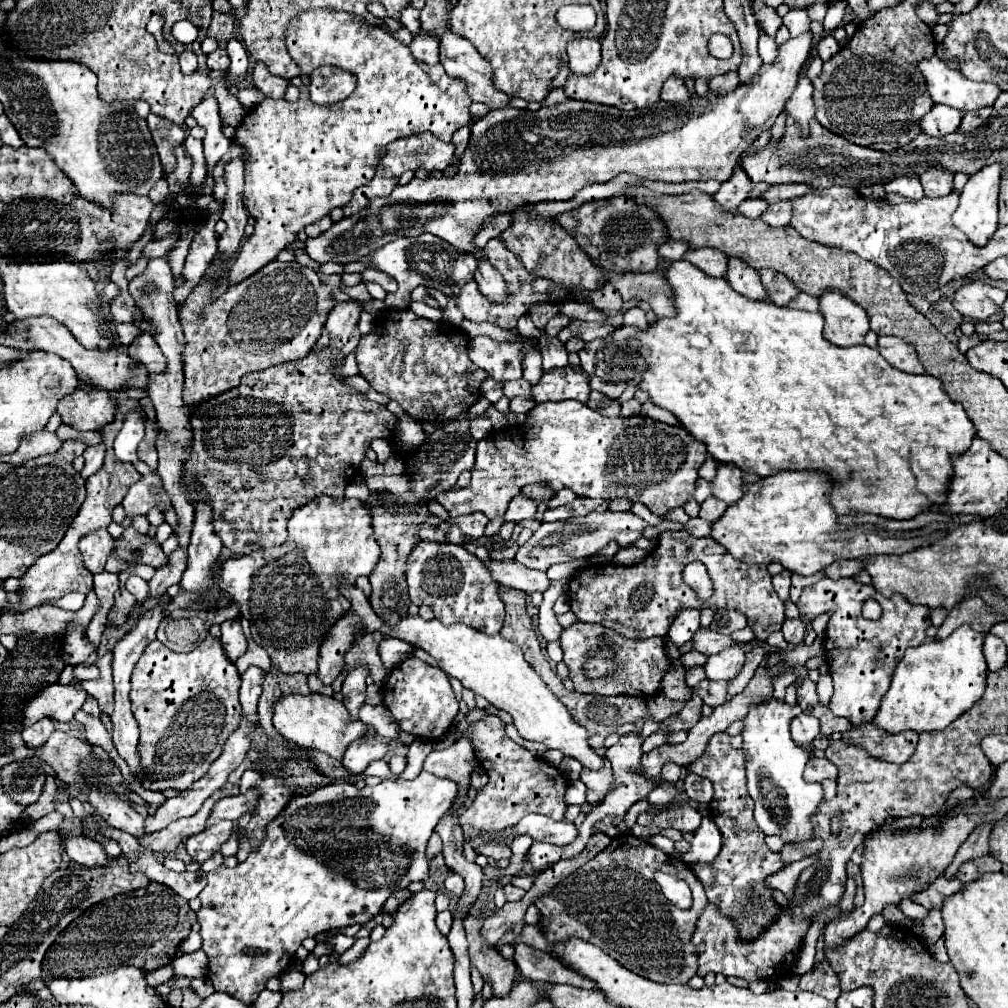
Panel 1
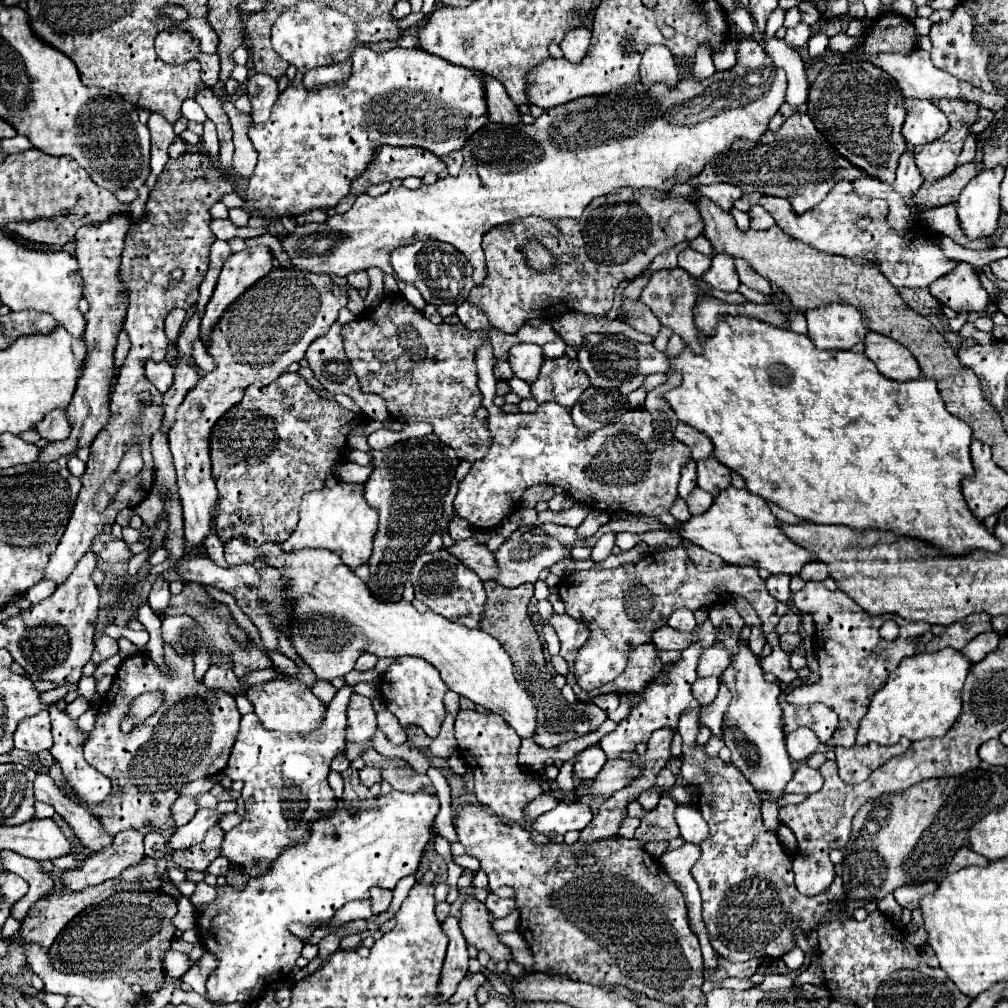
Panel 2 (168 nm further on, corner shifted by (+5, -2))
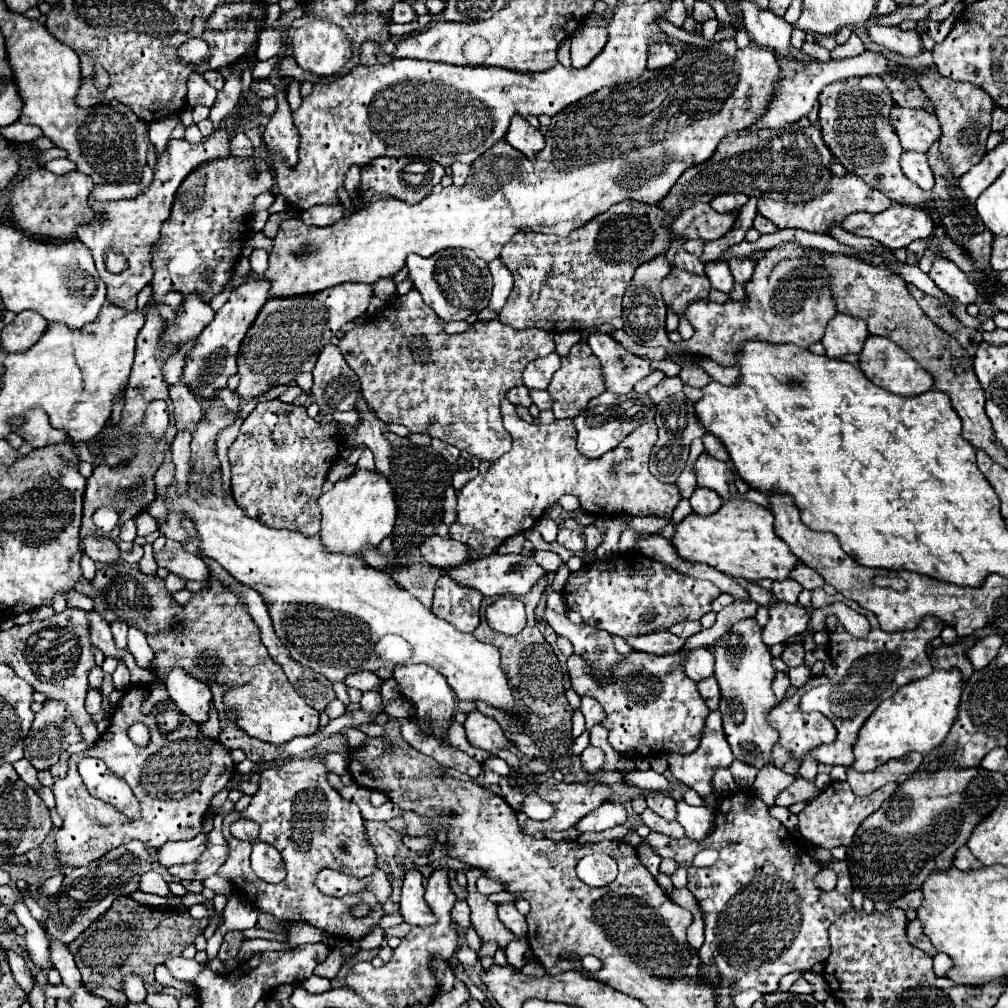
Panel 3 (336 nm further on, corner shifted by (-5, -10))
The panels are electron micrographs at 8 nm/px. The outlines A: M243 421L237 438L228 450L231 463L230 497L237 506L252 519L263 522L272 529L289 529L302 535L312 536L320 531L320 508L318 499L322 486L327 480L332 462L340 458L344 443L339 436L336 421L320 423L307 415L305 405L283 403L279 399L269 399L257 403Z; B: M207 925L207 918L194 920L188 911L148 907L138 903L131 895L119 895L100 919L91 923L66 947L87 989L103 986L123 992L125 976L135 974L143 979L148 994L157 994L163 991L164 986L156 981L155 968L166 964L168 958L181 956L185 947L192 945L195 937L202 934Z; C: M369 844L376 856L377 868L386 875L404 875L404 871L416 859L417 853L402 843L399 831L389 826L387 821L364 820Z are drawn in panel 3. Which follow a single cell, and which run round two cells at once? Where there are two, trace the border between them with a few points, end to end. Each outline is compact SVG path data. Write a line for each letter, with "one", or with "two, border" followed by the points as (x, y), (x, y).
A: one
B: one
C: one

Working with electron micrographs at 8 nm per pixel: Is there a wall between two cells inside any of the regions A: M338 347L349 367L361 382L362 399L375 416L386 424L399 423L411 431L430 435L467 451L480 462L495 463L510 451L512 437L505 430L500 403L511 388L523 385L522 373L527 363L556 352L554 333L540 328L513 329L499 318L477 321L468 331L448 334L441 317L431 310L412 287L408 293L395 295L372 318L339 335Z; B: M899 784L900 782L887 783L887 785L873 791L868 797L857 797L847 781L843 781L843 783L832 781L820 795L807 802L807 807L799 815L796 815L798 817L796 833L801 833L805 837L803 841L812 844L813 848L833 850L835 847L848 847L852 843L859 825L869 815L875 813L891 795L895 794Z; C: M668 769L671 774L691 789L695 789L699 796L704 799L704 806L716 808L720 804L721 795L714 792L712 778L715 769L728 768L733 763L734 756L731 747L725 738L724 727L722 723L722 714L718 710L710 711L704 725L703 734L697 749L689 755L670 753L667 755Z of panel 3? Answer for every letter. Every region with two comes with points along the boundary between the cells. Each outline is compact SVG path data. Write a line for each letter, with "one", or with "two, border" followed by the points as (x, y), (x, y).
A: one
B: one
C: one

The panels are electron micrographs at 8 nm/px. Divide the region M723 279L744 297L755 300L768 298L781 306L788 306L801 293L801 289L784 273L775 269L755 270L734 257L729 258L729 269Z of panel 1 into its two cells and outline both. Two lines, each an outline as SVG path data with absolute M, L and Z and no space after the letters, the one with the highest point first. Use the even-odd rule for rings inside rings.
M729 258L729 269L723 279L744 297L755 300L768 298L767 286L762 284L759 270L750 267L742 259Z
M761 269L759 273L762 284L767 286L768 299L777 305L788 306L801 293L801 289L784 273L778 273L775 269Z

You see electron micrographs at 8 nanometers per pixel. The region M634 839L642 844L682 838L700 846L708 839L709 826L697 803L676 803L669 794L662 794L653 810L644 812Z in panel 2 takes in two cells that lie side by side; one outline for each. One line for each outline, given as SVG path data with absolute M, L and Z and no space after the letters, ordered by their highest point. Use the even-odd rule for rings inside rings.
M662 794L658 805L653 810L644 812L640 827L635 830L634 839L642 844L649 842L668 841L680 837L679 826L675 815L678 803L669 794Z
M679 803L675 819L682 840L700 846L700 843L708 839L709 826L703 819L697 803Z

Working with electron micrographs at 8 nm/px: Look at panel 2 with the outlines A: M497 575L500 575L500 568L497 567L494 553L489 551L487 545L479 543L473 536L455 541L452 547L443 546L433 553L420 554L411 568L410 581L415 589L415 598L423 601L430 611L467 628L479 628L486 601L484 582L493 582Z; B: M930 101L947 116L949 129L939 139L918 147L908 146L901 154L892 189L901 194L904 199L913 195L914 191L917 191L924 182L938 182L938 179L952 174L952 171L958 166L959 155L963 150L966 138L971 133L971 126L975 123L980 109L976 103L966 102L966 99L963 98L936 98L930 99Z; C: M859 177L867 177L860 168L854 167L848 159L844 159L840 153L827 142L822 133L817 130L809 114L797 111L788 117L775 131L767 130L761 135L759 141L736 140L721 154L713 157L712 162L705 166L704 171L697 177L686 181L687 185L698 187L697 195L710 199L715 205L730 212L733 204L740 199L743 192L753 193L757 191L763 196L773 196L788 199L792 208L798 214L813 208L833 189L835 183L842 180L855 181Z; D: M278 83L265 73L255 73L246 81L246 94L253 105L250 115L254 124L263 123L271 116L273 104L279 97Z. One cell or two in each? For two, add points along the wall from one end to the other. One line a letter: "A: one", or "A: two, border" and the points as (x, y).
A: two, border (441, 548), (446, 549), (460, 560), (483, 582)
B: two, border (914, 147), (913, 157), (915, 164), (924, 181)
C: two, border (698, 188), (701, 185), (728, 182), (739, 186), (744, 191)
D: one

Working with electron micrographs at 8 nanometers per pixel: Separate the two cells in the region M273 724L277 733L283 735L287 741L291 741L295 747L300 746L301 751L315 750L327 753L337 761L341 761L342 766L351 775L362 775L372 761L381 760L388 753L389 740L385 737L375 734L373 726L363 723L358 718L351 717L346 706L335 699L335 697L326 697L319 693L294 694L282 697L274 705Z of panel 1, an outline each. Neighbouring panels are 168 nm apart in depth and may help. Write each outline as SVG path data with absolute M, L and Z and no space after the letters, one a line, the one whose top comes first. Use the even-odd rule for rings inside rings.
M319 693L310 694L294 694L282 697L274 705L273 724L277 733L283 735L287 741L291 741L295 747L300 746L301 751L315 750L322 753L327 753L334 757L337 761L343 759L344 752L353 741L359 741L363 737L368 736L373 732L373 726L363 723L358 718L351 717L346 706L335 699L335 697L326 697Z
M373 731L348 746L341 760L342 766L351 775L362 775L372 761L384 758L389 751L388 744L389 740Z

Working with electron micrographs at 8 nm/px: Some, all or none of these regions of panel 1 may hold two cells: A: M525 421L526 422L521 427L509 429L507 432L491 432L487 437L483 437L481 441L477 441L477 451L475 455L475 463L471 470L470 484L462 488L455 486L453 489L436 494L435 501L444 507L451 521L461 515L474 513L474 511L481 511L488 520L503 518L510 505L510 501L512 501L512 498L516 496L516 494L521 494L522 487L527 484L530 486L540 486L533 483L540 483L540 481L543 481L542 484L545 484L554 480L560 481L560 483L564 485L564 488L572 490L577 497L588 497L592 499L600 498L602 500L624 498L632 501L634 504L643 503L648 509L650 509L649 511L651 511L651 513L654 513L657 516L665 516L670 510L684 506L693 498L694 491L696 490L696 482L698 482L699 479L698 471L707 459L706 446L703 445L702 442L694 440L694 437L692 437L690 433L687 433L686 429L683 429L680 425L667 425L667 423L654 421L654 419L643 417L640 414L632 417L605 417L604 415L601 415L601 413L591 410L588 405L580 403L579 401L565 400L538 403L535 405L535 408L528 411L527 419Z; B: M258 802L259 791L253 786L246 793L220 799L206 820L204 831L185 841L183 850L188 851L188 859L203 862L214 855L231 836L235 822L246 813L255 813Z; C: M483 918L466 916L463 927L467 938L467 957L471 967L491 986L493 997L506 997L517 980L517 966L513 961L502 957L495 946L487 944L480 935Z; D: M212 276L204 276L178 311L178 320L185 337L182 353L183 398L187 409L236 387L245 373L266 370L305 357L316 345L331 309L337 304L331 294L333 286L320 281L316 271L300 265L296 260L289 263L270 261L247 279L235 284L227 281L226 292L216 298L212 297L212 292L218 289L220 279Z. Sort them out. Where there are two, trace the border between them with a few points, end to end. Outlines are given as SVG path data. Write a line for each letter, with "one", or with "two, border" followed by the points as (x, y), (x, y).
A: one
B: two, border (234, 823), (224, 818), (206, 828)
C: one
D: one

